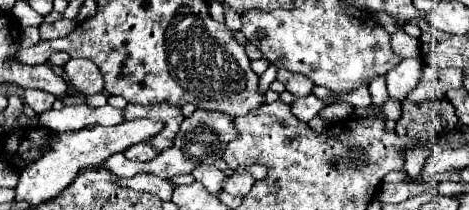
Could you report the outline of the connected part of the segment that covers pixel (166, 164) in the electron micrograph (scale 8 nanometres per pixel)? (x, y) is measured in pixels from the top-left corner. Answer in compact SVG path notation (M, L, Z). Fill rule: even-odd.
M195 109L195 113L191 117L187 117L181 123L181 131L175 137L175 143L165 149L163 153L159 153L153 161L149 163L135 163L125 159L123 153L119 155L111 155L111 159L103 161L103 169L111 171L117 177L133 177L137 173L153 173L157 177L173 177L173 175L183 175L183 173L191 173L197 165L201 163L213 163L215 159L219 159L225 151L225 147L235 141L239 137L239 131L235 127L235 121L219 111L205 111L205 109Z

